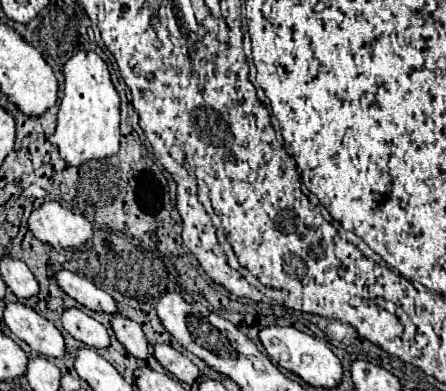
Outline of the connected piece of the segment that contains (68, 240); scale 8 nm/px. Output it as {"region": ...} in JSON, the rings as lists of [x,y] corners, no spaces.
{"region":[[[56,201],[32,211],[28,227],[36,239],[52,247],[78,247],[92,239],[92,223],[80,213],[72,213]]]}

